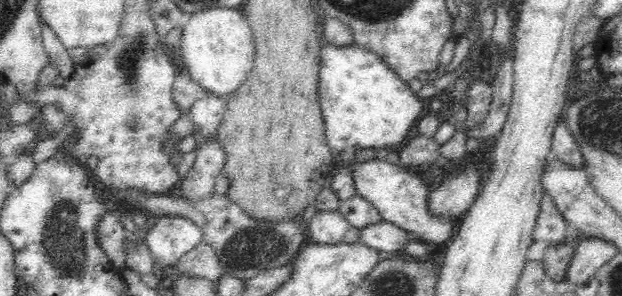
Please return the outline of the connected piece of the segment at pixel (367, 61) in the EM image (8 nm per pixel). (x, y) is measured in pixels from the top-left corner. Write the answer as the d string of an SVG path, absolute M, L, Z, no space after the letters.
M327 44L320 51L320 71L318 71L318 92L321 96L321 110L324 116L326 128L326 141L332 148L337 158L346 155L352 157L353 153L362 149L373 150L392 149L406 141L410 127L414 127L414 121L424 111L423 98L418 92L412 91L406 81L402 80L398 72L394 72L390 66L378 54L358 44L344 45L338 47L334 44Z

